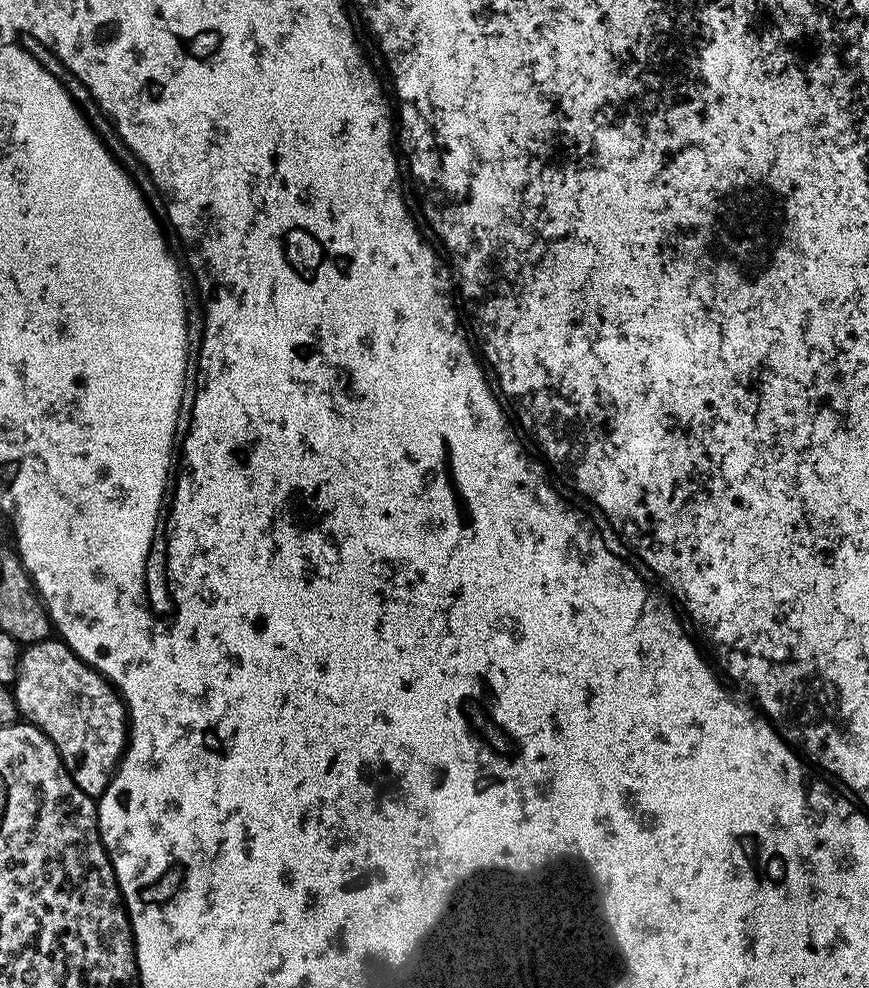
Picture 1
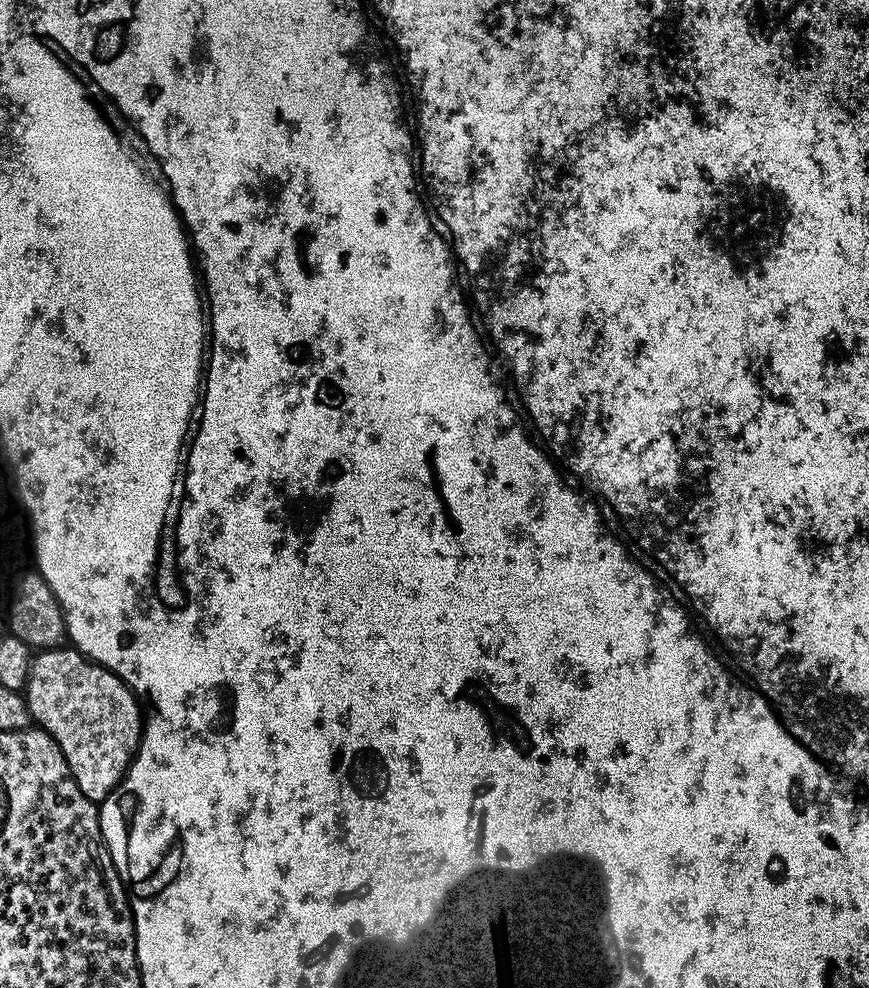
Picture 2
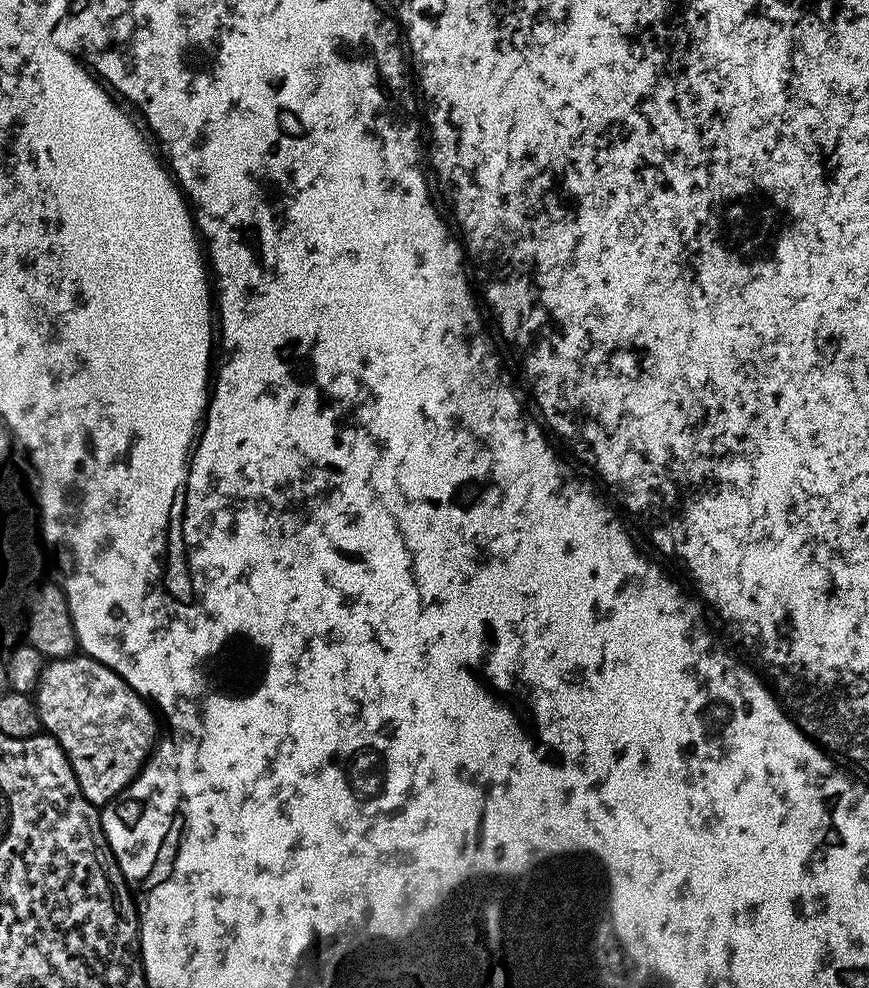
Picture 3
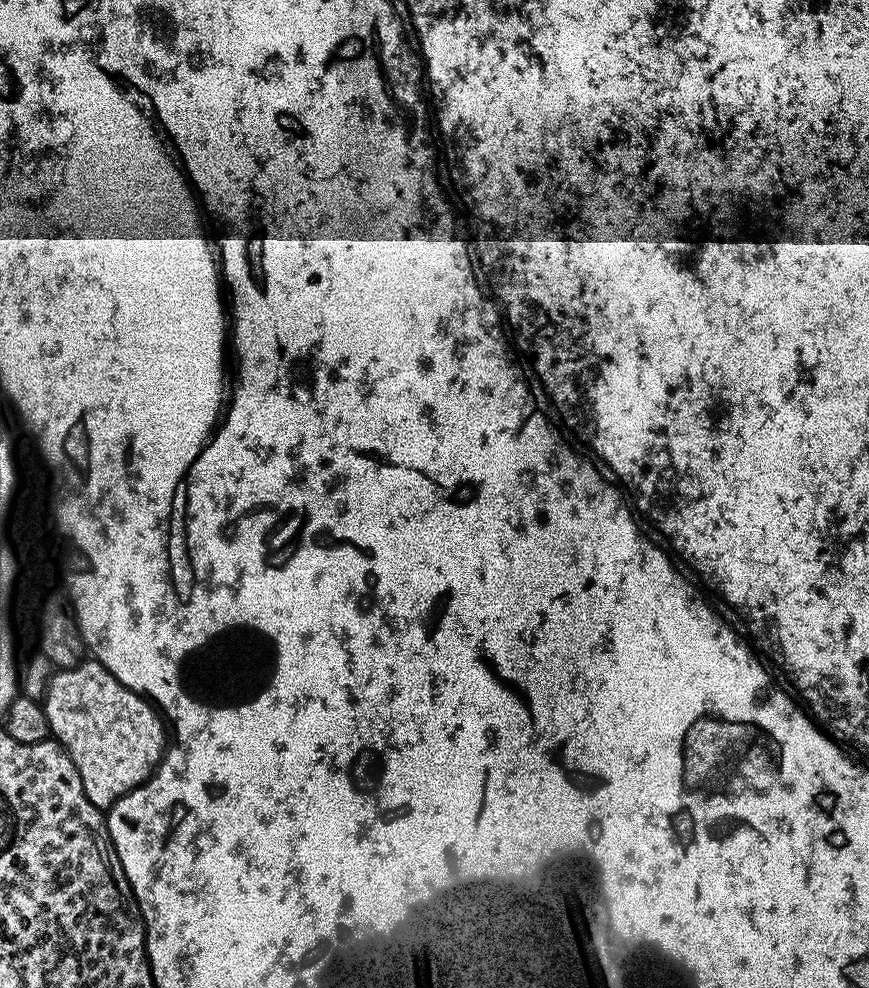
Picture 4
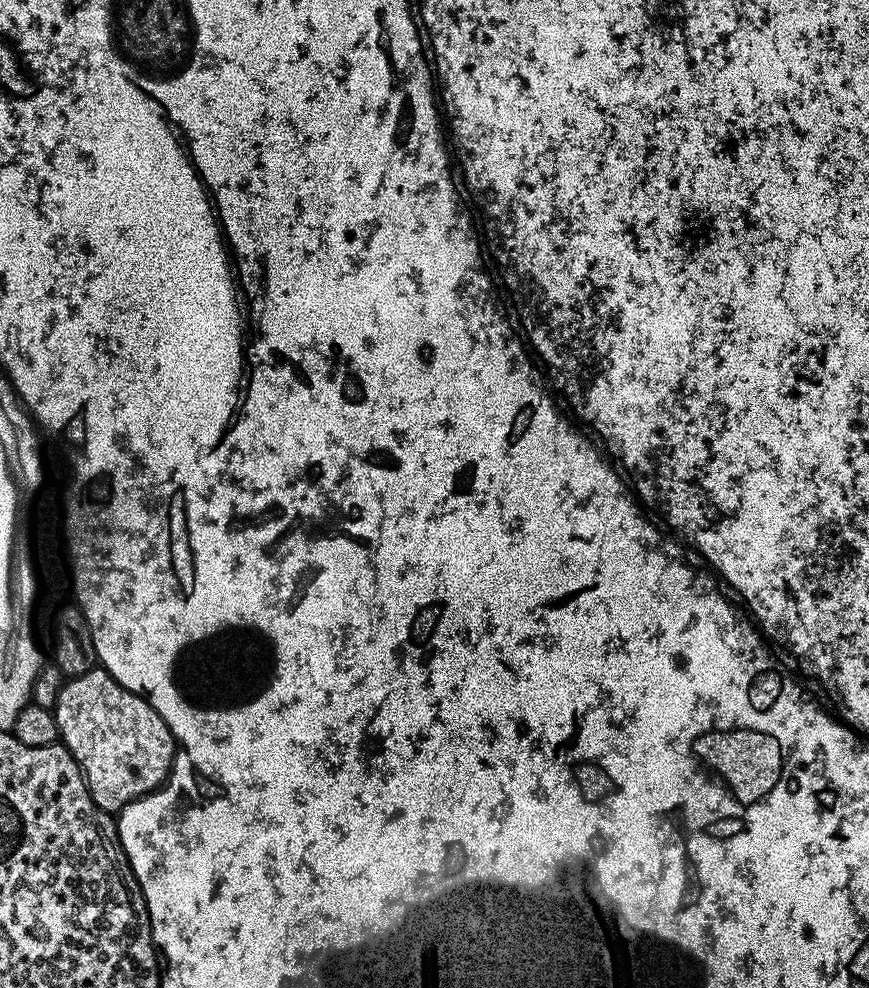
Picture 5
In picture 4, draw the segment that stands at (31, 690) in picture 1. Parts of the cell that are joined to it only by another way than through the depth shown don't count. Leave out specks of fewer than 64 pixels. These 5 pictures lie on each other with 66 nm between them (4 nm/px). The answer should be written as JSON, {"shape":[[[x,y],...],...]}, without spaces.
{"shape":[[[95,658],[85,659],[73,668],[53,671],[52,681],[48,683],[48,692],[42,703],[49,733],[74,762],[82,778],[82,790],[86,790],[86,798],[90,798],[95,808],[107,810],[115,800],[133,792],[138,785],[145,784],[164,757],[166,724],[158,715],[157,709],[145,697],[118,682],[118,678],[114,678],[114,674],[110,674],[110,670],[106,670]]]}

